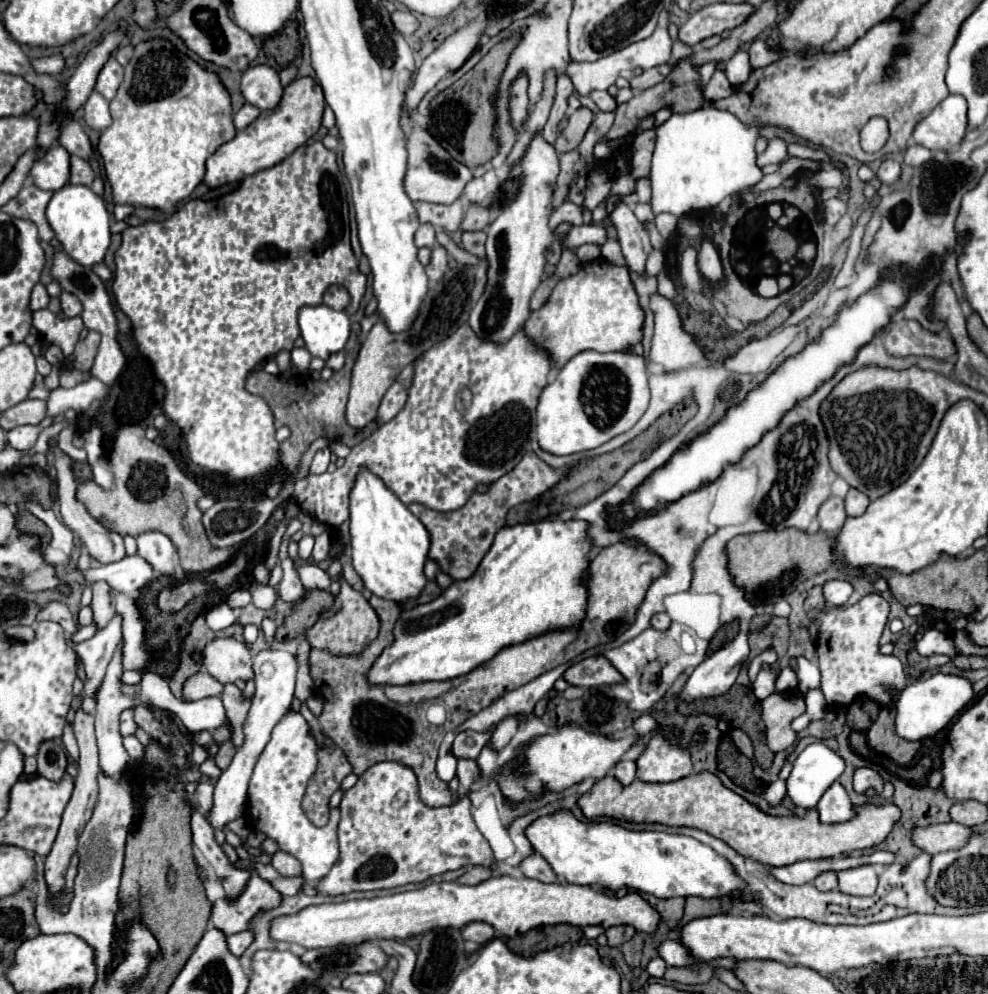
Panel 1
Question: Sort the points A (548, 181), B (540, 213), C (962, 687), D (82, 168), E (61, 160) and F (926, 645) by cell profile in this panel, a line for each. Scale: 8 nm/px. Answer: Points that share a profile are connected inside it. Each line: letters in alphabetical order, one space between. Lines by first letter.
A B
C
D
E
F

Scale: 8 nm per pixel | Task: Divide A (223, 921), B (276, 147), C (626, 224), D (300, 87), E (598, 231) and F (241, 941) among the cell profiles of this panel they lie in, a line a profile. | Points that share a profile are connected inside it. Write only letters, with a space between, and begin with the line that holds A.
A
B D
C
E
F

